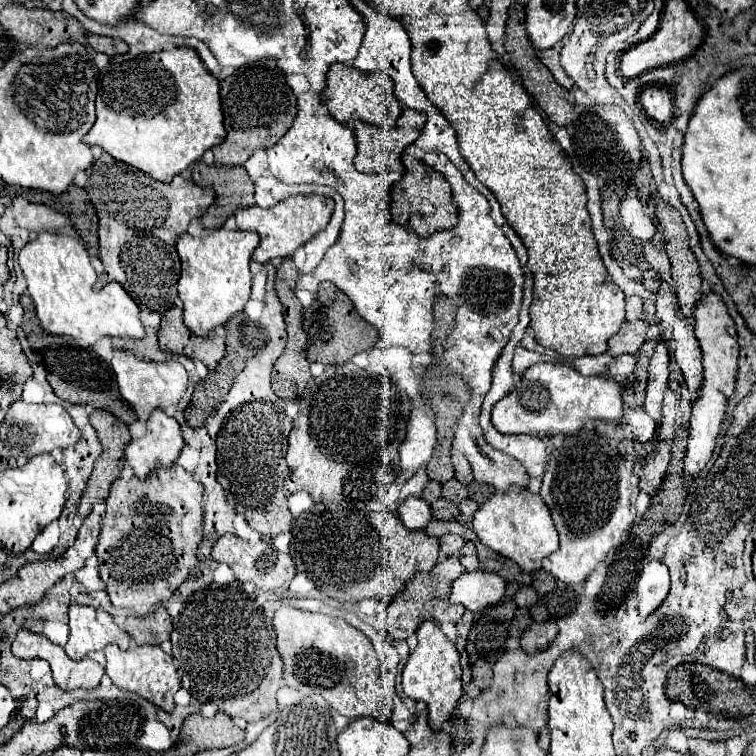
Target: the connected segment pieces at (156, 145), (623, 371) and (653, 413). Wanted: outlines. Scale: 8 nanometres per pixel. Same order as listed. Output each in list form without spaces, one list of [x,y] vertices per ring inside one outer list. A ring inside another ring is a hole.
[[[174,47],[170,51],[158,51],[146,57],[116,55],[110,65],[100,71],[98,95],[96,95],[96,123],[84,135],[88,145],[100,145],[114,159],[128,163],[156,181],[170,183],[170,179],[192,163],[196,163],[206,149],[222,143],[226,137],[224,113],[220,107],[220,81],[206,71],[198,53],[192,47]]]
[[[630,353],[618,355],[608,365],[608,375],[618,381],[624,381],[634,371],[634,365],[636,365],[636,355],[630,355]]]
[[[658,343],[648,367],[648,385],[646,385],[646,401],[644,401],[644,411],[656,423],[660,423],[660,405],[664,391],[668,387],[668,361],[670,361],[670,353],[666,345]]]

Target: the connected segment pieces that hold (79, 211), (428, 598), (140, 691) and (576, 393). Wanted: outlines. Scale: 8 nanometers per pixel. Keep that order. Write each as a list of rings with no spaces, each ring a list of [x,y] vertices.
[[[70,185],[66,193],[48,193],[48,191],[34,191],[24,189],[24,199],[34,203],[44,203],[56,211],[62,211],[70,217],[70,223],[78,229],[86,249],[90,255],[98,253],[98,215],[94,211],[94,205],[90,203],[90,197],[84,187]]]
[[[450,555],[442,561],[438,561],[434,565],[434,569],[430,573],[416,573],[404,587],[404,591],[400,591],[388,605],[386,605],[386,611],[388,611],[388,633],[390,637],[394,639],[406,639],[410,635],[416,633],[418,625],[424,621],[424,619],[436,619],[436,621],[458,621],[464,613],[464,607],[462,605],[452,605],[448,601],[448,595],[450,595],[450,583],[462,575],[462,563],[458,563],[458,557]]]
[[[110,643],[104,649],[106,655],[106,675],[112,679],[112,683],[120,689],[132,691],[144,699],[148,699],[150,703],[158,705],[164,711],[172,711],[174,709],[174,693],[180,689],[180,679],[178,679],[178,671],[174,667],[174,661],[168,653],[164,653],[158,645],[140,645],[138,649],[128,649],[122,651],[118,645]]]
[[[536,363],[520,379],[520,385],[500,399],[492,409],[492,425],[504,433],[528,433],[536,437],[552,437],[556,433],[572,435],[580,431],[586,421],[604,419],[620,423],[622,395],[620,385],[610,377],[586,377],[570,365]]]

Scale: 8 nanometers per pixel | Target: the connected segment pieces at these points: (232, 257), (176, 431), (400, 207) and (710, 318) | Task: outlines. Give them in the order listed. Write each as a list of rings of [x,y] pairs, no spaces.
[[[224,227],[206,231],[206,235],[202,235],[202,237],[194,237],[190,233],[182,233],[178,237],[176,251],[178,251],[180,263],[182,263],[182,271],[180,271],[180,279],[178,279],[178,297],[184,303],[184,323],[192,333],[206,335],[214,327],[224,325],[234,313],[240,313],[244,309],[244,303],[250,295],[250,281],[252,281],[250,259],[259,242],[260,237],[254,231],[241,231],[240,229],[228,231]]]
[[[154,409],[146,423],[146,433],[140,439],[130,439],[124,453],[132,465],[136,477],[146,477],[152,469],[170,467],[176,461],[184,439],[180,425],[174,417],[168,417],[162,409]]]
[[[408,153],[402,155],[402,163],[406,167],[406,173],[402,181],[398,181],[392,189],[392,217],[394,223],[414,231],[418,237],[428,237],[436,231],[452,229],[458,223],[458,211],[452,205],[452,193],[450,183],[430,169],[426,163],[410,157]]]
[[[714,291],[706,293],[698,305],[692,311],[694,317],[694,331],[700,341],[702,349],[702,385],[698,389],[696,399],[690,403],[690,437],[688,437],[688,455],[684,463],[686,475],[698,475],[702,467],[708,463],[714,447],[716,447],[716,435],[720,433],[720,425],[726,411],[726,401],[734,393],[734,381],[736,381],[736,359],[738,359],[738,335],[736,325],[732,317],[728,315],[726,303],[716,295]]]

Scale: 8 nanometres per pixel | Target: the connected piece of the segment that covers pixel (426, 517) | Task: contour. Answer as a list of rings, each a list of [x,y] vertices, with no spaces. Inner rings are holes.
[[[410,495],[410,499],[398,503],[398,517],[408,529],[420,531],[432,519],[432,513],[430,513],[430,505],[422,497]]]

